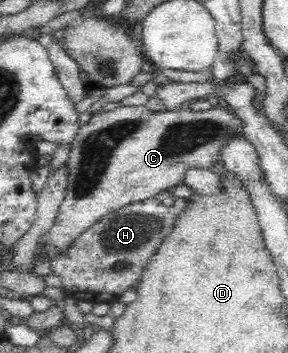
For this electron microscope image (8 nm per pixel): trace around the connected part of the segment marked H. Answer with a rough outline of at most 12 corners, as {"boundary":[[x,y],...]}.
{"boundary":[[170,190],[100,218],[55,259],[65,297],[133,288],[184,199]]}

